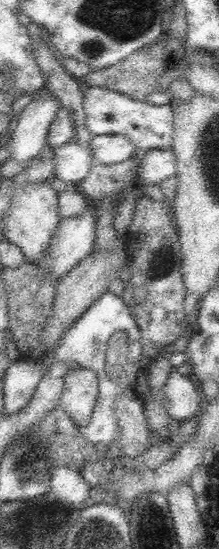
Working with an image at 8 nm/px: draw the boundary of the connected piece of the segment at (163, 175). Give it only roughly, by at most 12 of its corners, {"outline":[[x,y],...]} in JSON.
{"outline":[[172,149],[146,152],[136,180],[153,189],[175,177]]}

